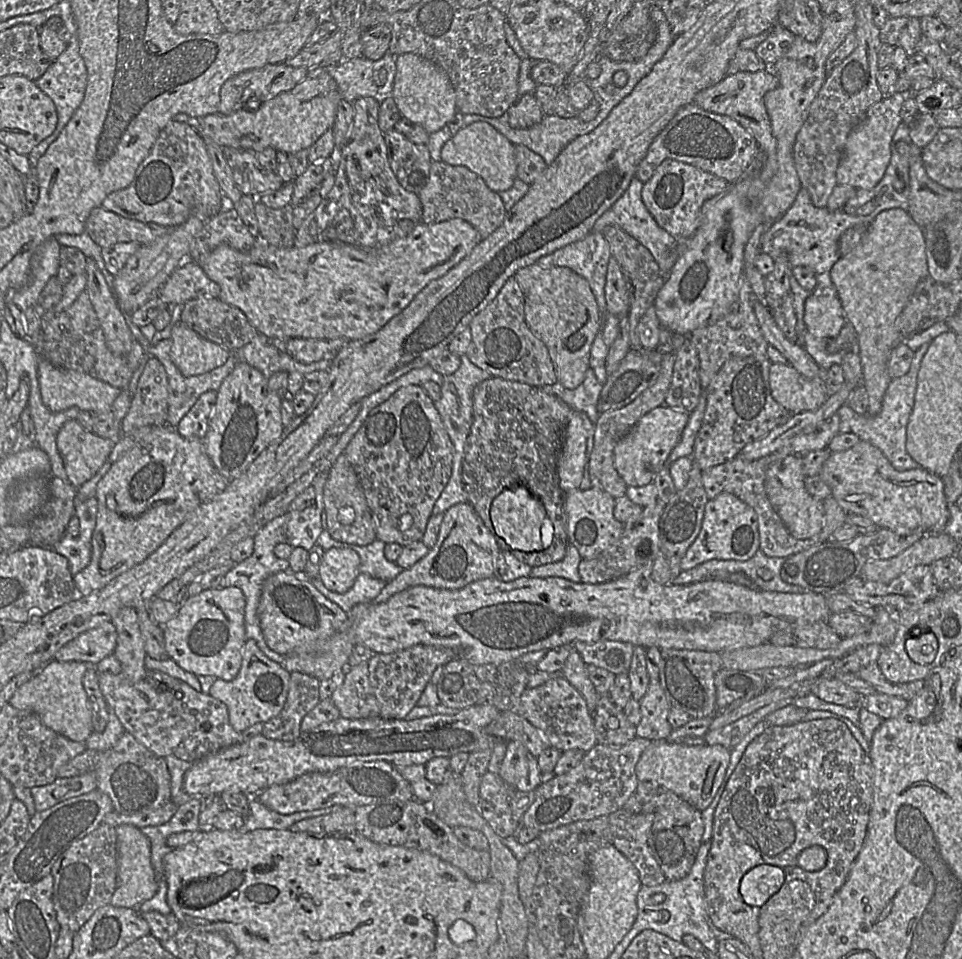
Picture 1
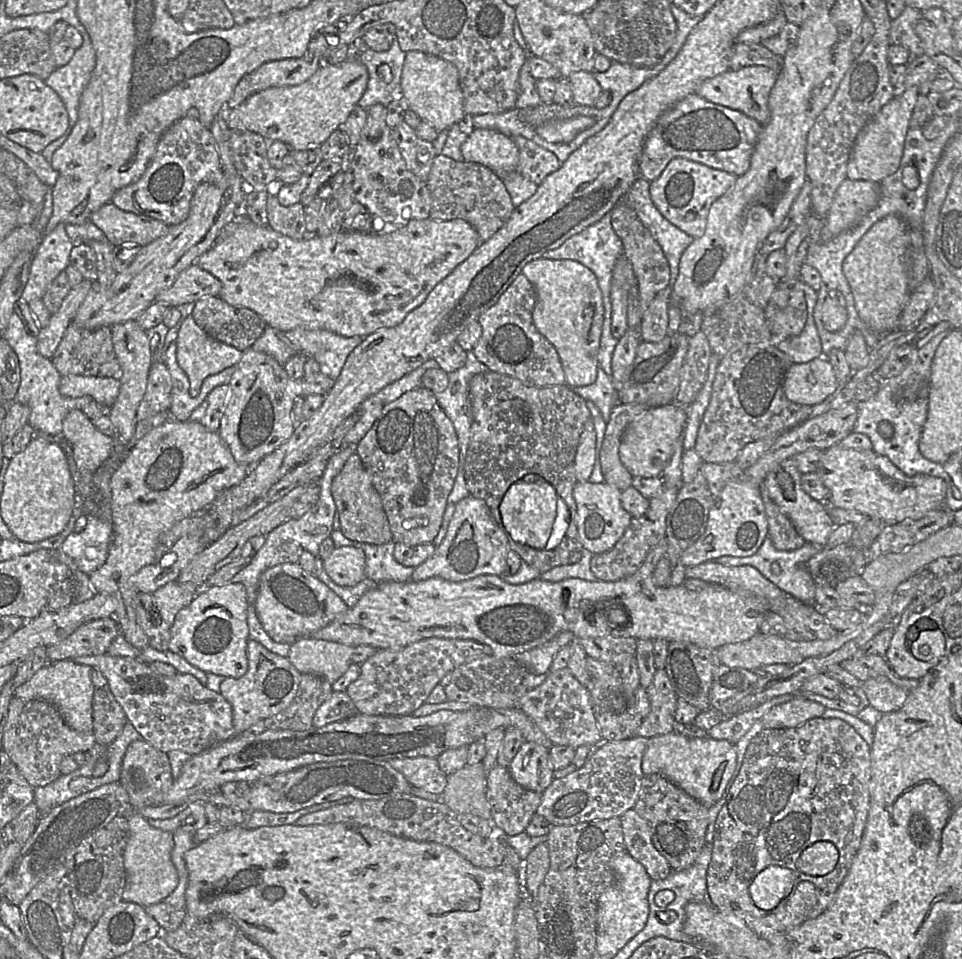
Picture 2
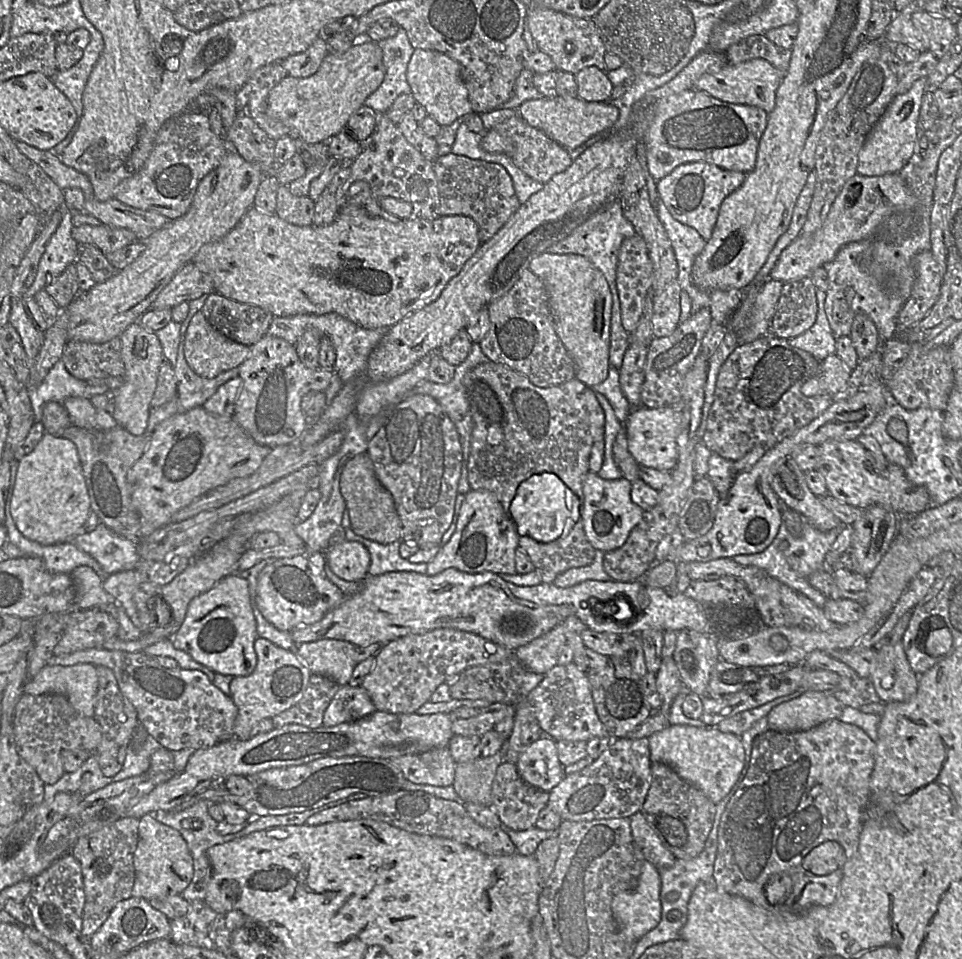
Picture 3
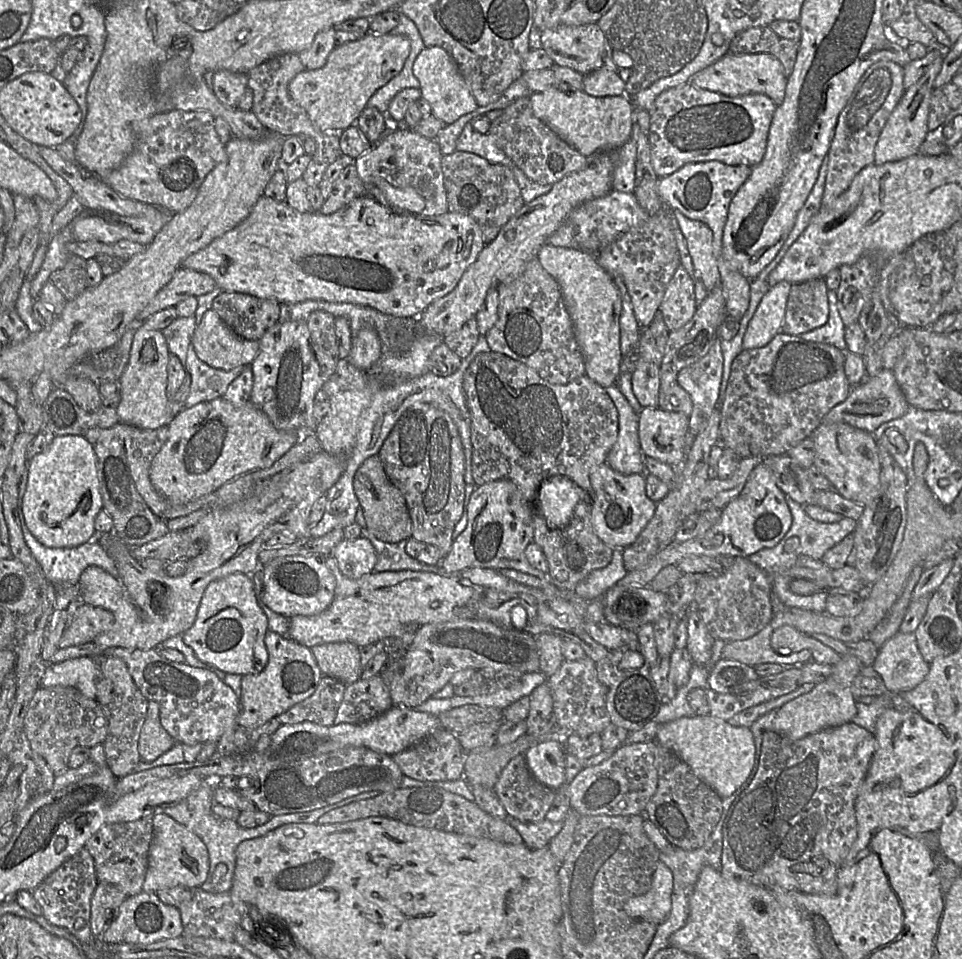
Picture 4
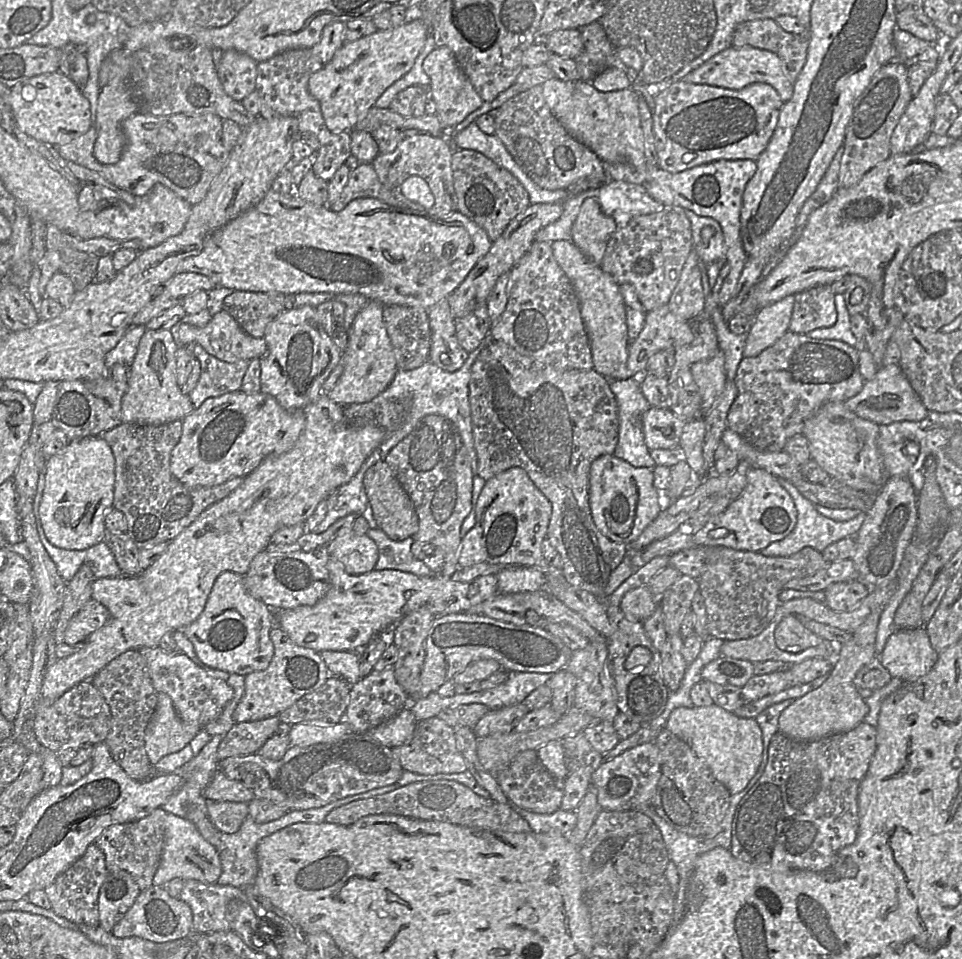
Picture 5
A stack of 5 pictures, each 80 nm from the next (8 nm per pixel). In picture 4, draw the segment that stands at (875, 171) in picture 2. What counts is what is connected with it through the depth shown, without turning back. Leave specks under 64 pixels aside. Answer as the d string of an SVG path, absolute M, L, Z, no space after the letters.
M938 57L926 73L915 84L904 91L900 101L890 114L881 131L875 147L874 164L882 165L886 162L898 161L919 151L919 147L924 142L929 131L928 116L930 98L934 91L935 78L940 72L941 66L942 57Z

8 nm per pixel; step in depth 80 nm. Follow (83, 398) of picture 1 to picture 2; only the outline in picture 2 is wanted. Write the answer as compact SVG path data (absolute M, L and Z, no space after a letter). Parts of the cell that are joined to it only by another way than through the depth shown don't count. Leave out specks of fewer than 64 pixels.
M62 376L59 391L68 398L92 397L96 402L112 407L121 388L121 381L110 377Z

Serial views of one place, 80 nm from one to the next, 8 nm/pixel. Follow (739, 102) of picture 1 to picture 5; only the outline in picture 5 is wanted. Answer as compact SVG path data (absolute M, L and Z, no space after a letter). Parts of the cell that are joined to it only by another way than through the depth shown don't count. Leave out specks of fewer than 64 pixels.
M745 45L729 48L712 57L706 63L687 74L681 81L692 84L711 85L732 90L739 90L754 83L771 85L783 102L789 101L794 92L794 83L786 74L786 68L780 57L774 52Z

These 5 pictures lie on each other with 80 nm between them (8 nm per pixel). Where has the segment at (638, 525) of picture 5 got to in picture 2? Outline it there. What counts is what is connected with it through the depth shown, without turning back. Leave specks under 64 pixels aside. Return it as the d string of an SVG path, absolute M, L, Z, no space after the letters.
M587 480L578 482L573 489L573 498L576 503L575 523L579 540L584 549L594 555L612 549L633 519L631 514L622 507L621 495L621 490L605 482L591 483Z

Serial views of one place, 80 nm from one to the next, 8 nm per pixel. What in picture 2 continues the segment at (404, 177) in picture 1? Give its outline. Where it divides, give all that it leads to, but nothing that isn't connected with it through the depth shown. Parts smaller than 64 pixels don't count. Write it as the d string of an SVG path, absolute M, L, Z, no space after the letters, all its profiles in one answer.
M405 121L392 128L391 135L399 147L407 169L420 180L427 182L432 163L437 156L433 143L420 139L415 129Z

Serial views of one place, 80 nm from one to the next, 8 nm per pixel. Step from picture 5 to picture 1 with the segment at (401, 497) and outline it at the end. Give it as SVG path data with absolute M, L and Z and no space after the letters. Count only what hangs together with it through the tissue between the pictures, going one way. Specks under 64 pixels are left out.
M344 454L338 457L329 471L323 490L323 503L326 531L334 540L359 546L366 546L377 540L371 510L359 478Z

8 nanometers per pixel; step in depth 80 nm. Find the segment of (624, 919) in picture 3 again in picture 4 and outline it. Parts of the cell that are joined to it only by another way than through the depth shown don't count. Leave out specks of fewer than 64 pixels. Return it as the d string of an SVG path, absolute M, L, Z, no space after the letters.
M658 862L650 889L643 895L629 898L623 908L632 918L660 925L669 915L672 890L672 871L663 862Z

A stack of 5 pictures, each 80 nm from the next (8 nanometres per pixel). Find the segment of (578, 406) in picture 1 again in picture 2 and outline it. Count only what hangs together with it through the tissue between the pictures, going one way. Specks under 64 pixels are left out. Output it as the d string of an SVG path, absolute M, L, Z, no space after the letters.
M600 367L594 383L572 389L586 401L592 402L605 421L608 421L612 409L619 404L616 384L612 377L608 376Z

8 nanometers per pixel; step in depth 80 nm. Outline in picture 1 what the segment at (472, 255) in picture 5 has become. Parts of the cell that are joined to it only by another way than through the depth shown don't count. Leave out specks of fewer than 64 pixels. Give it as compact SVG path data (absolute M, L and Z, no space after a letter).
M453 218L439 223L425 224L417 223L409 234L398 238L391 243L375 248L362 248L335 241L316 241L305 247L298 248L278 248L268 244L255 243L254 247L248 252L238 251L227 244L221 244L215 248L203 261L198 264L206 275L214 282L219 284L221 291L219 299L231 306L240 309L247 317L250 324L259 334L265 335L276 342L285 342L289 339L343 339L346 342L355 341L373 334L387 324L394 316L406 308L417 294L424 289L431 281L444 276L450 269L460 263L473 249L481 242L482 237L478 230L469 222Z

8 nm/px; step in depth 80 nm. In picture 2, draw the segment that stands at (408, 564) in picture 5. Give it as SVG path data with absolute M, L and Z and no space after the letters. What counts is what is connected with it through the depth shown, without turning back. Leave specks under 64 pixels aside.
M334 530L330 534L336 547L352 546L361 549L366 556L365 576L376 583L406 582L411 580L413 567L405 567L394 555L395 541L382 545L372 545L346 538L341 531Z

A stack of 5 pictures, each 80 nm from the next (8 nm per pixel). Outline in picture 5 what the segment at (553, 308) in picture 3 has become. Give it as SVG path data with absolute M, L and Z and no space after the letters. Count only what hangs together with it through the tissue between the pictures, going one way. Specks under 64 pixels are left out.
M554 241L552 249L579 300L581 317L592 353L592 369L608 380L616 380L618 375L624 374L628 356L625 305L619 285L600 266L590 261L572 241Z

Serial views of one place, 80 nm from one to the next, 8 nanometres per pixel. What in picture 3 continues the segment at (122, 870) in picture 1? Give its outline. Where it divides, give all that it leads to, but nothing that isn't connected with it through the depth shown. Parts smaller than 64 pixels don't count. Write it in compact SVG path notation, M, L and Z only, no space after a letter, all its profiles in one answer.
M153 814L139 819L139 840L134 852L135 882L132 897L148 901L181 894L194 874L193 857L178 830L158 822Z

